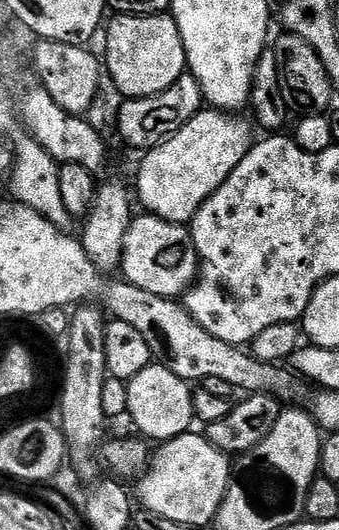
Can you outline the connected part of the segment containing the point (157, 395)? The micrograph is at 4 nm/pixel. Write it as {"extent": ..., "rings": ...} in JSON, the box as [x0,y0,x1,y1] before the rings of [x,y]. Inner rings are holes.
{"extent":[127,362,196,442],"rings":[[[152,362],[148,368],[141,370],[133,379],[127,381],[127,393],[129,394],[129,420],[132,420],[140,428],[142,435],[148,441],[166,442],[177,438],[181,434],[192,431],[196,423],[195,411],[191,393],[192,385],[182,380],[173,370],[164,368],[158,362]]]}

